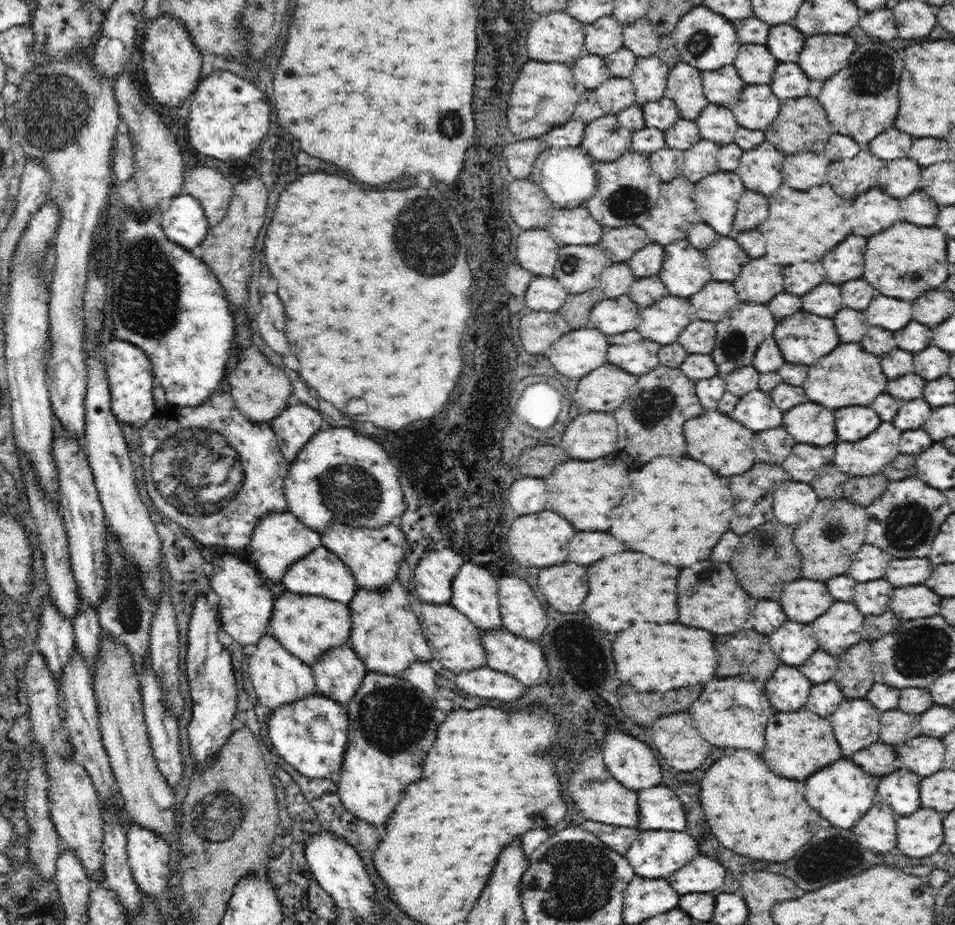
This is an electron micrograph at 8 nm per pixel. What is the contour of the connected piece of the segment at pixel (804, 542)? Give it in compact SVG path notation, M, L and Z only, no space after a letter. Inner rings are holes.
M846 498L819 500L812 516L795 525L794 545L802 552L802 576L808 580L827 581L848 572L854 556L858 554L868 524L865 507Z

